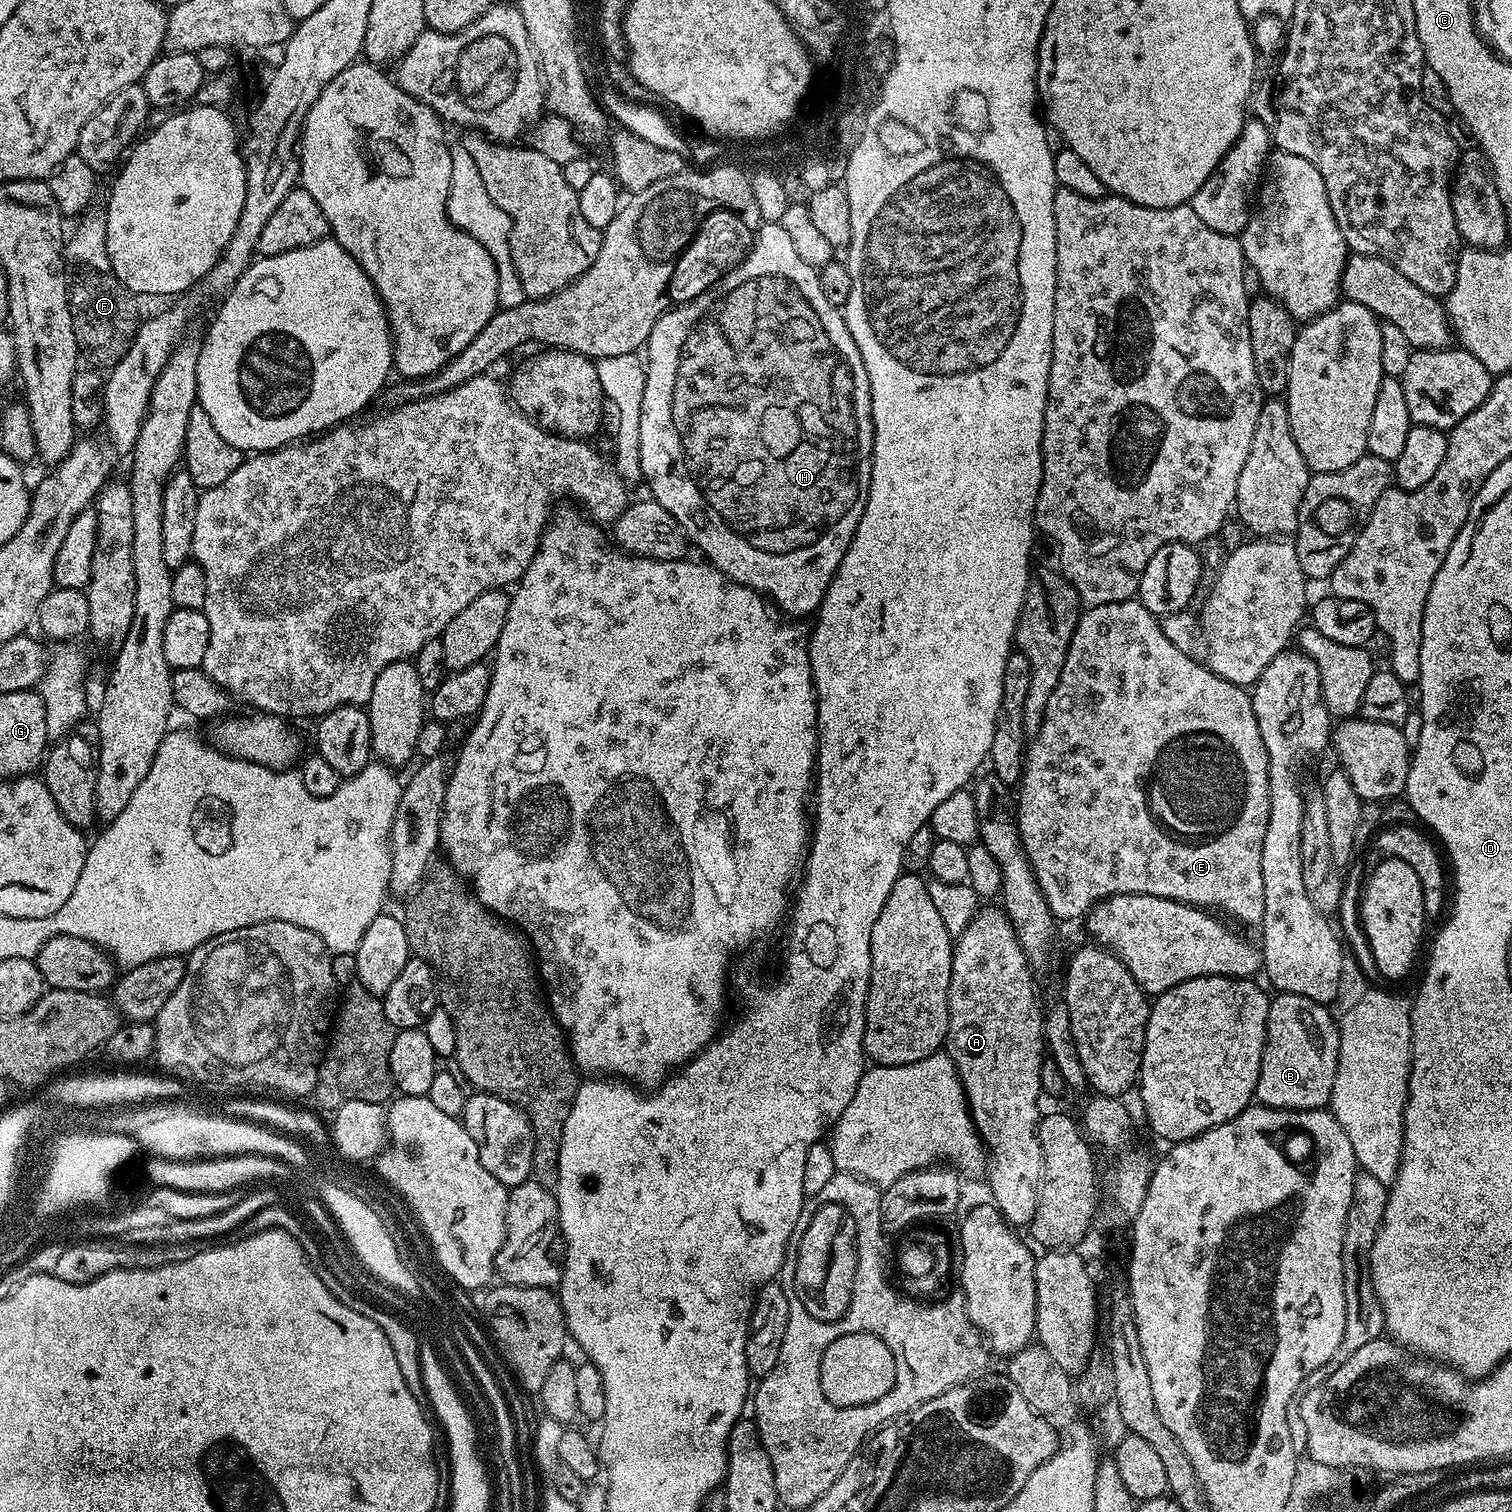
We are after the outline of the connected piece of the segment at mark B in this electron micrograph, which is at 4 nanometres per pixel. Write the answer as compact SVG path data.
M1289 992L1279 993L1269 1003L1268 1033L1264 1039L1262 1066L1255 1094L1255 1099L1265 1108L1310 1110L1324 1108L1331 1101L1336 1077L1336 1059L1340 1053L1340 1029L1337 1017L1332 1017L1328 1011L1325 1005Z

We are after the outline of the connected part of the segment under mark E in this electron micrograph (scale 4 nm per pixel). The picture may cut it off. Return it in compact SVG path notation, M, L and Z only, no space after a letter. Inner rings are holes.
M1139 599L1110 602L1102 606L1088 606L1080 613L1080 621L1070 638L1062 678L1050 694L1046 714L1038 734L1027 745L1024 772L1020 775L1016 821L1030 866L1038 878L1038 886L1057 921L1087 917L1092 907L1108 896L1118 894L1150 894L1170 898L1194 908L1229 912L1244 924L1259 925L1266 910L1266 886L1262 886L1262 842L1266 838L1266 822L1270 818L1270 778L1268 755L1258 731L1258 718L1254 714L1252 697L1241 685L1226 682L1215 676L1207 663L1195 660L1195 655L1178 650L1162 630L1160 620ZM1160 748L1160 796L1154 801L1156 820L1152 817L1147 795L1140 796L1140 776L1148 772L1152 756Z

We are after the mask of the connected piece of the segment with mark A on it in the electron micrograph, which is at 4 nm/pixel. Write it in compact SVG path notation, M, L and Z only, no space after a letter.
M977 907L976 917L962 930L960 936L955 937L952 945L952 973L950 974L950 994L948 995L948 1039L946 1051L954 1062L956 1073L960 1076L960 1084L964 1087L966 1099L973 1113L975 1127L986 1145L988 1156L988 1188L992 1191L991 1203L1000 1209L1004 1219L1013 1226L1031 1225L1036 1209L1036 1200L1040 1197L1040 1182L1044 1179L1044 1159L1042 1158L1042 1146L1036 1137L1040 1129L1042 1109L1039 1108L1042 1101L1041 1068L1046 1059L1046 1045L1044 1043L1044 1012L1040 1008L1040 1000L1036 997L1036 984L1032 981L1034 970L1029 964L1022 946L1018 942L1018 934L1010 922L1010 918L1004 912L1003 907L984 908Z

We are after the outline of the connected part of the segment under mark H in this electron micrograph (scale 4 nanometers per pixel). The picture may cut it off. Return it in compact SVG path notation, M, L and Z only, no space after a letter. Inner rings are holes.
M761 223L760 227L755 229L751 248L745 258L740 261L736 267L725 273L715 285L708 288L701 296L694 298L688 303L677 303L661 314L648 339L646 345L646 353L647 352L647 376L645 378L645 394L642 399L640 442L641 474L643 476L643 483L645 485L648 484L649 490L652 491L649 492L651 499L656 500L662 506L666 506L666 510L670 510L670 514L678 522L678 526L684 529L685 536L687 536L689 541L694 545L695 551L697 548L697 550L701 552L699 555L703 557L707 563L714 565L719 572L726 574L734 582L738 582L742 586L753 588L756 592L759 592L761 596L771 601L785 617L800 618L796 616L808 615L808 617L811 617L813 613L819 609L822 598L826 594L826 590L830 586L830 582L834 578L834 574L838 570L838 566L842 562L842 558L854 538L856 527L862 518L862 510L868 501L870 474L872 473L872 447L874 446L874 430L876 427L872 421L870 378L866 374L866 366L862 362L862 354L858 354L858 346L854 346L854 338L846 326L843 311L834 307L833 304L824 297L817 269L811 268L806 262L802 262L802 257L794 251L794 245L792 245L789 236L786 235L786 230L782 230L780 223Z

